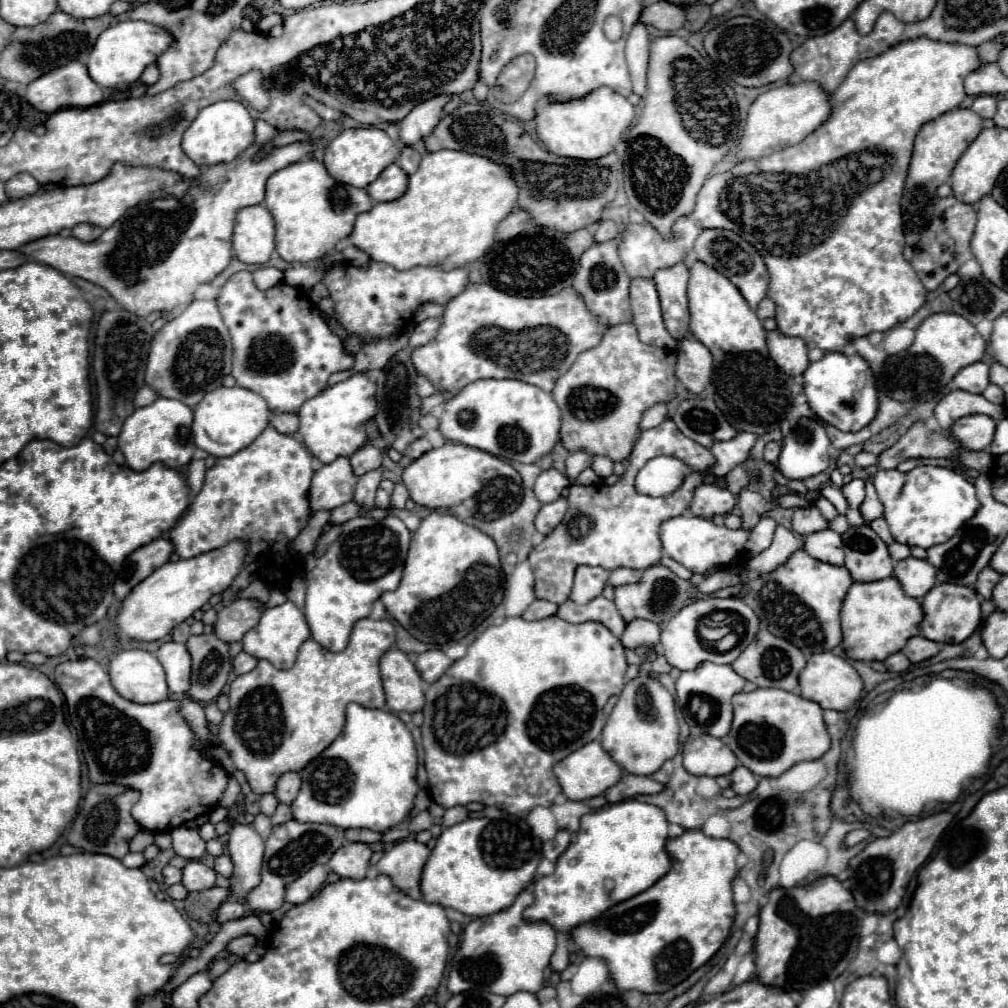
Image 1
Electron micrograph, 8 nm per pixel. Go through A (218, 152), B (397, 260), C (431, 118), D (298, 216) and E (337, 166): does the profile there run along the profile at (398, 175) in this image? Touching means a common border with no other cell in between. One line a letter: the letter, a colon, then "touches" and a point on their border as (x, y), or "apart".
A: apart
B: touches (398, 197)
C: apart
D: touches (369, 196)
E: touches (379, 174)

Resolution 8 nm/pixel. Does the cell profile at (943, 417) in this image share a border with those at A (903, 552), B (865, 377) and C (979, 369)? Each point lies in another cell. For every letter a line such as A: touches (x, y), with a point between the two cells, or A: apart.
A: apart
B: apart
C: touches (967, 391)

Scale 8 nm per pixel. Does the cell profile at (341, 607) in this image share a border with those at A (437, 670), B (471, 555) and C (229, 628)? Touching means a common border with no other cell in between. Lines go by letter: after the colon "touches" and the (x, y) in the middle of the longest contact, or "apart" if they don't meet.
A: apart
B: touches (403, 568)
C: apart

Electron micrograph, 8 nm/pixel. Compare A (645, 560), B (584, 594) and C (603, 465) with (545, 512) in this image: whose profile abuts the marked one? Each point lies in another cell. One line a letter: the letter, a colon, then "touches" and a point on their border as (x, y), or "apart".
A: touches (563, 516)
B: apart
C: apart

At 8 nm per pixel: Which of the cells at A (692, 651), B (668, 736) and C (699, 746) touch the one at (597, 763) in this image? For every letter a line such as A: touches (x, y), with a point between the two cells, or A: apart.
A: apart
B: touches (612, 755)
C: apart

